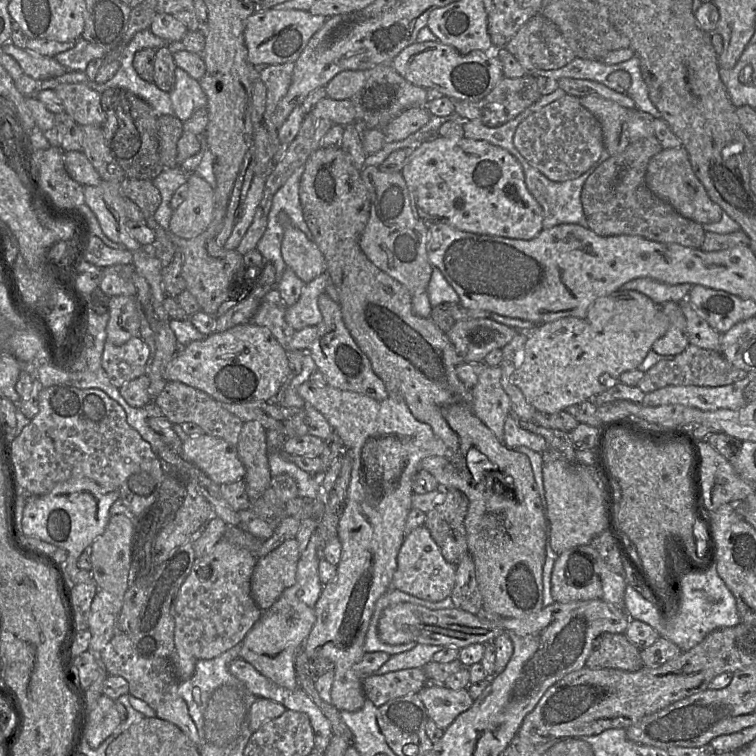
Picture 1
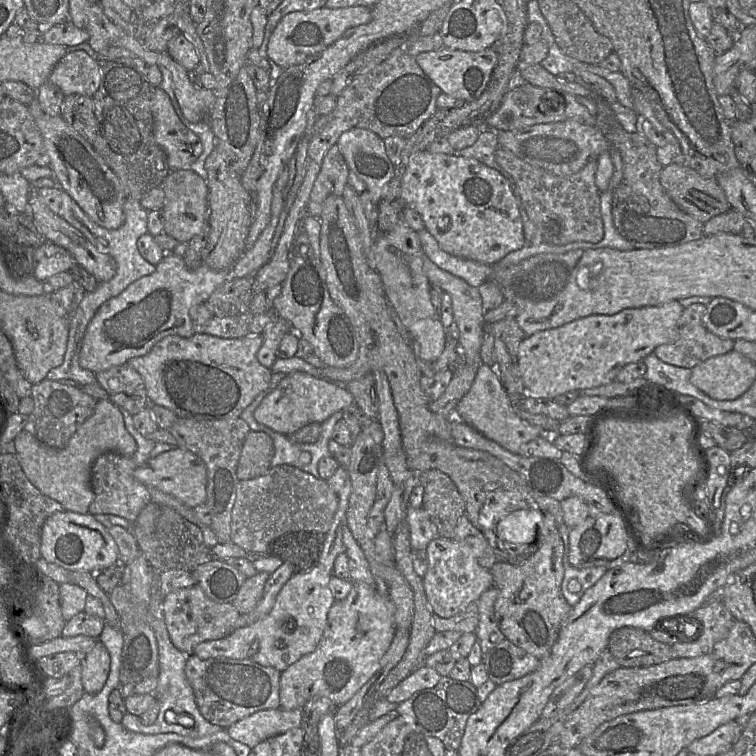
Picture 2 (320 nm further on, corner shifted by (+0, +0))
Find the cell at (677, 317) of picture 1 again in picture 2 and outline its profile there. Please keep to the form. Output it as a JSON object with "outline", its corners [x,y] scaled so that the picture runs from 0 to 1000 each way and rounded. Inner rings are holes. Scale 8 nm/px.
{"outline":[[[918,401],[906,406],[897,423],[898,447],[885,455],[869,458],[864,467],[877,479],[915,488],[929,478],[954,468],[959,468],[970,462],[971,450],[964,447],[954,447],[939,439],[929,427],[929,418],[934,410],[934,405],[927,401]]]}

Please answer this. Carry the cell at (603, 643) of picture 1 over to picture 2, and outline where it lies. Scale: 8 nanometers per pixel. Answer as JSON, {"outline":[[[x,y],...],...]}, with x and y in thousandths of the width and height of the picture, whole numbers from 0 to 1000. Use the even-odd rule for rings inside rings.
{"outline":[[[835,828],[812,833],[806,843],[803,858],[821,882],[857,882],[892,870],[888,853],[866,847],[851,832]]]}

